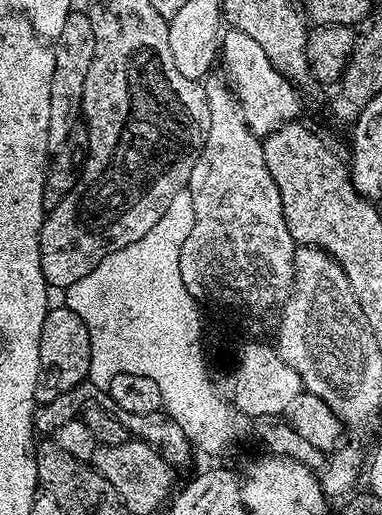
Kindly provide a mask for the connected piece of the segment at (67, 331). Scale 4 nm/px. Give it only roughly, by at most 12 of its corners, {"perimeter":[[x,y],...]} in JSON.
{"perimeter":[[66,305],[42,321],[36,403],[85,382],[90,333]]}

